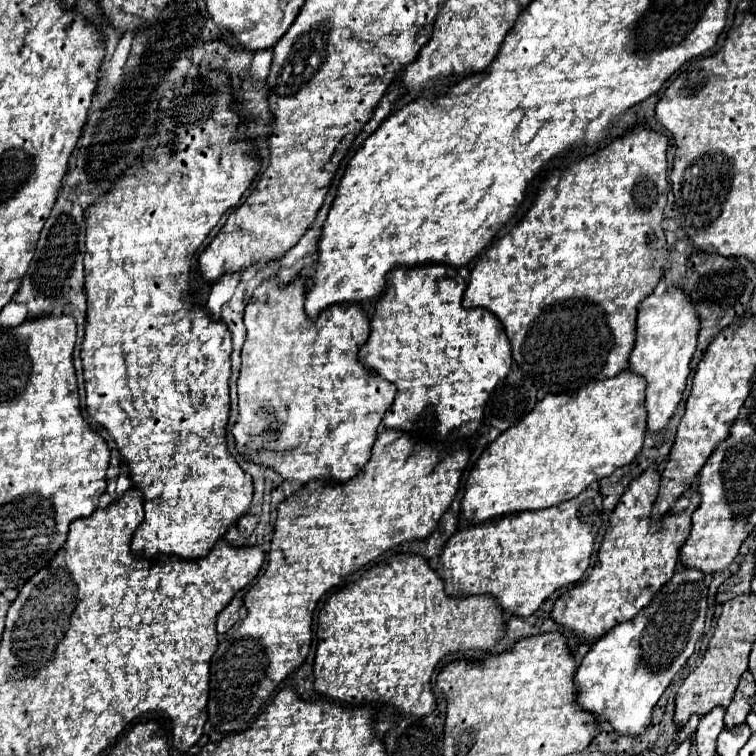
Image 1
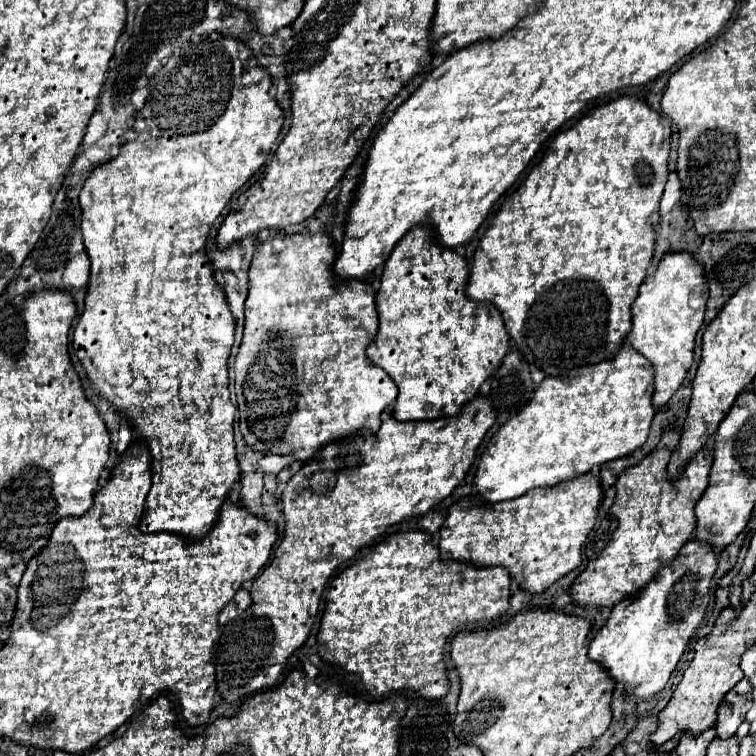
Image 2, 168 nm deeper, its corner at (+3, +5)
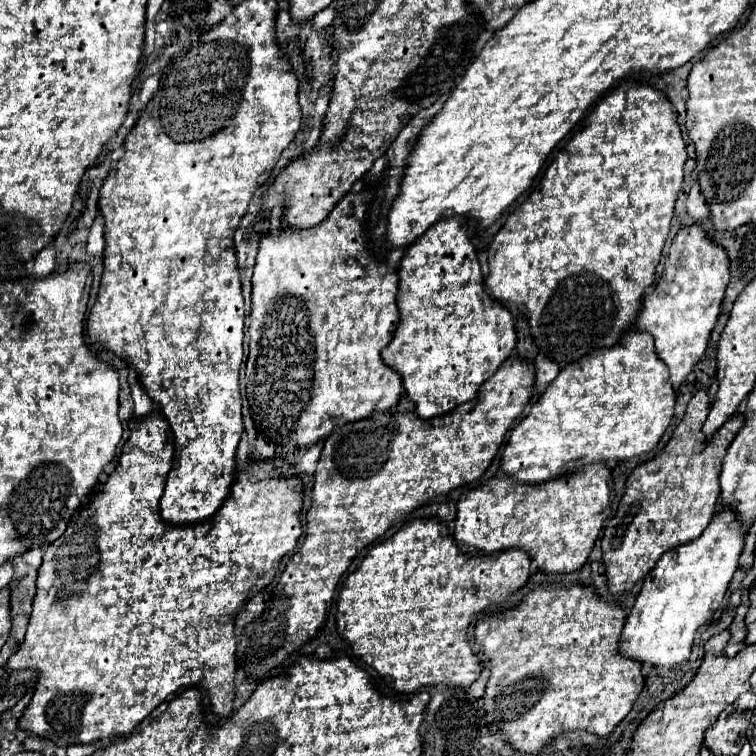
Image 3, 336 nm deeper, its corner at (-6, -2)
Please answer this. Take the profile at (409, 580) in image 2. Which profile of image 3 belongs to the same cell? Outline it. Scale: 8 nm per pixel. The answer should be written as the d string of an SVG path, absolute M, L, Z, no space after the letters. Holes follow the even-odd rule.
M414 519L390 539L374 545L362 565L346 577L336 603L336 631L352 647L352 653L374 667L396 693L410 695L420 687L440 683L446 687L468 687L480 675L480 661L466 637L468 625L492 601L494 605L506 603L526 585L528 577L530 559L521 549L500 551L500 555L488 555L484 559L468 557L458 551L446 525L440 525L436 519Z

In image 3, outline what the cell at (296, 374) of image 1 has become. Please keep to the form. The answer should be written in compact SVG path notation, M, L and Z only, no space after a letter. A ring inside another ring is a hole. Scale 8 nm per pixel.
M366 189L355 195L346 195L336 205L336 209L324 219L320 225L312 229L282 228L280 235L262 235L260 251L256 255L256 267L252 275L252 313L250 313L250 355L246 361L246 397L250 403L252 421L256 431L266 435L266 441L280 447L280 445L294 445L294 447L310 447L336 431L336 427L344 427L344 423L352 423L354 419L364 419L372 415L372 411L390 411L398 405L402 395L402 379L400 375L386 367L380 359L380 351L392 341L392 335L398 325L398 307L396 307L396 291L398 291L398 277L396 271L390 269L386 263L378 263L370 257L366 249L366 241L360 233L362 215L368 210L374 191Z

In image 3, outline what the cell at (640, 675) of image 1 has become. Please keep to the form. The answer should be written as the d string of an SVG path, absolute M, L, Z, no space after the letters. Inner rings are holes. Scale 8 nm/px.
M720 511L696 541L664 553L644 579L636 603L624 623L618 643L620 655L642 665L648 663L658 671L676 671L684 667L692 653L694 633L700 625L712 619L722 603L728 583L738 567L742 547L742 525L732 511Z

